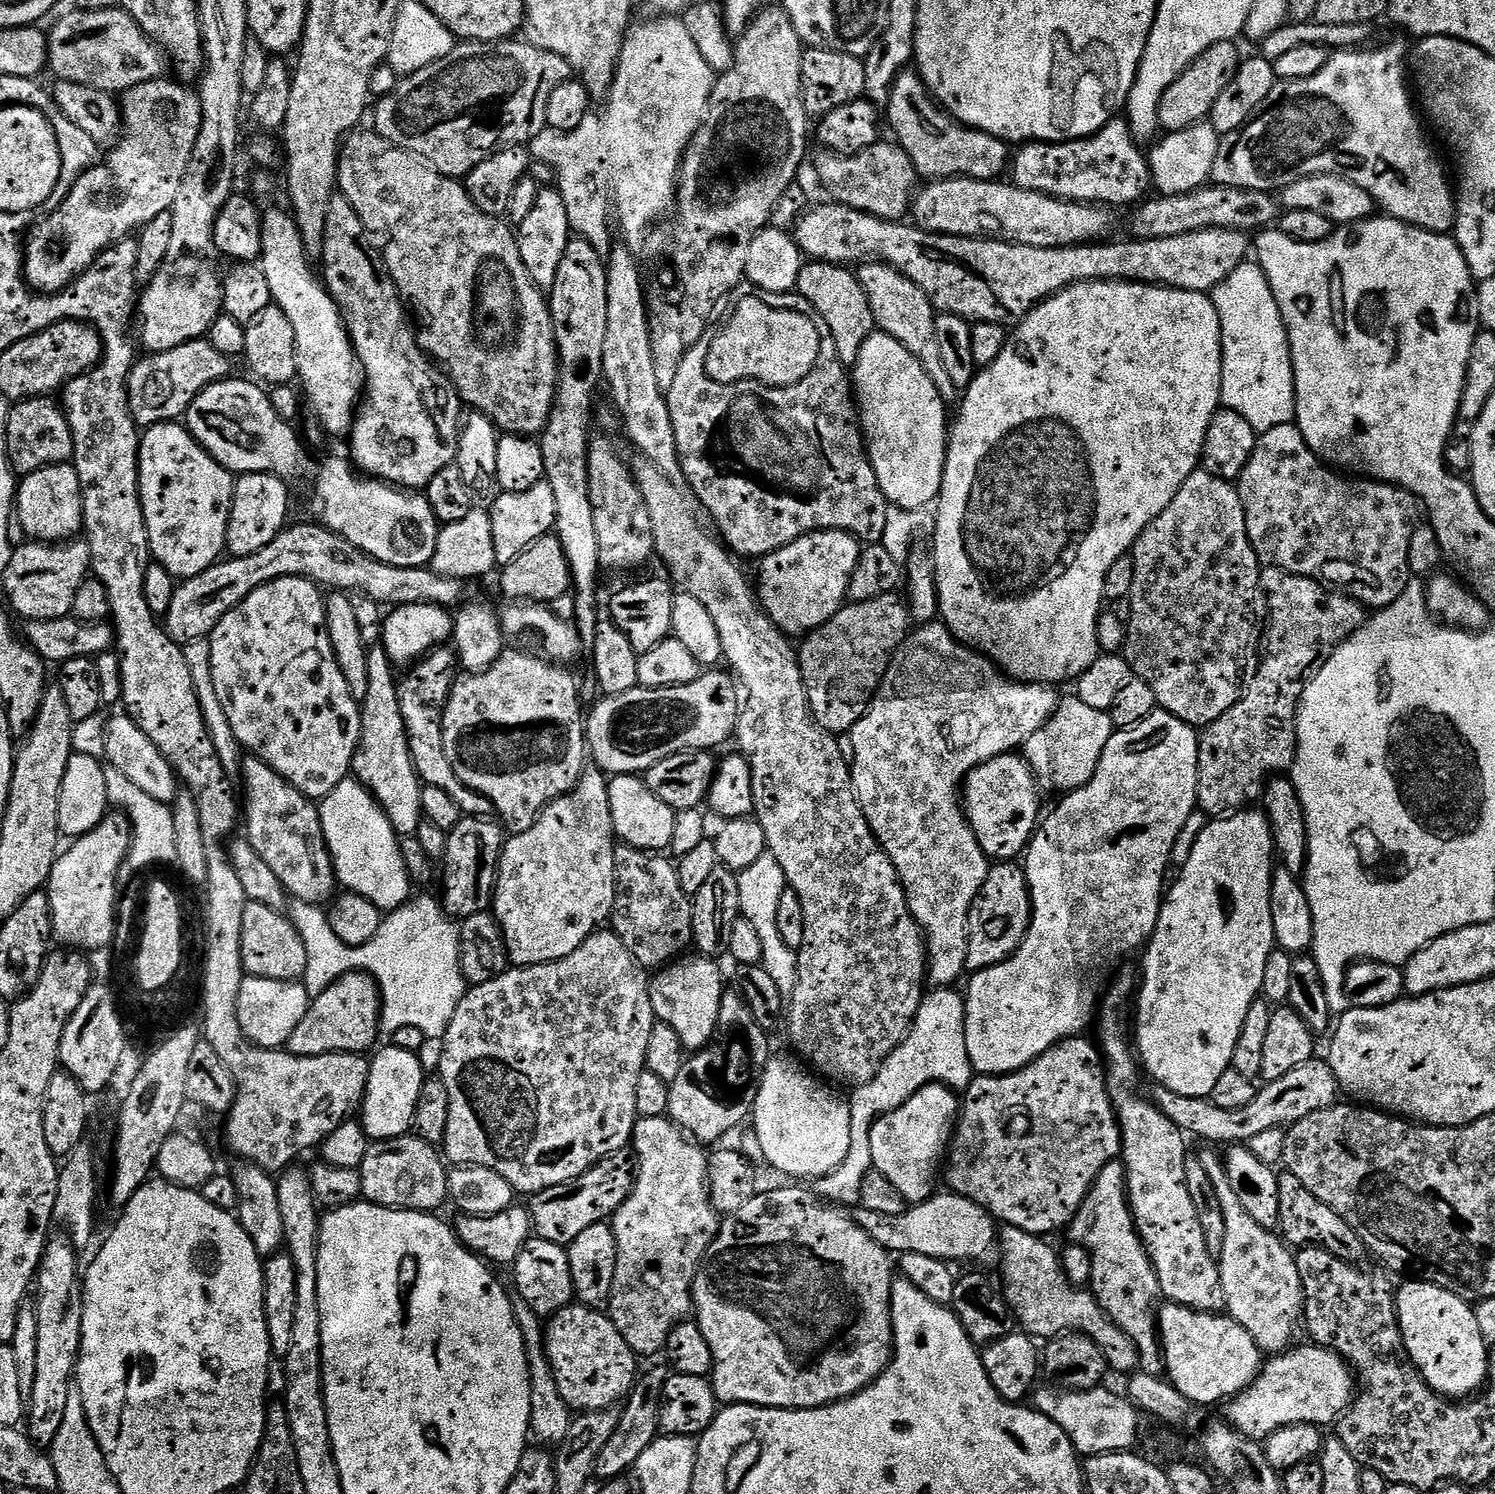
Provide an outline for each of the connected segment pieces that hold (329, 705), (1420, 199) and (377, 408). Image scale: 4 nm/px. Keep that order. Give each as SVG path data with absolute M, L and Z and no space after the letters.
M287 579L282 580L276 580L272 582L271 584L262 585L261 588L258 588L254 590L248 597L245 598L245 600L234 606L232 610L230 610L222 619L220 622L218 622L215 629L213 629L211 635L210 635L210 642L212 642L212 645L208 648L208 653L206 653L206 659L208 661L208 667L212 670L212 681L214 682L214 694L218 694L218 702L222 706L222 710L226 714L226 718L230 722L230 730L233 734L236 736L236 742L240 745L241 749L247 750L248 748L250 751L252 751L251 755L253 757L259 758L265 764L267 764L269 767L273 769L277 773L277 775L280 776L280 778L288 781L289 784L291 784L293 787L297 789L300 793L302 793L303 796L307 796L309 800L313 802L319 802L324 799L324 797L329 796L332 791L334 790L334 786L338 786L342 783L343 780L349 779L350 773L352 771L352 760L356 756L356 749L360 747L360 709L361 705L357 703L357 701L352 699L352 693L348 690L348 683L345 682L343 678L335 678L336 680L332 680L332 672L333 669L329 667L327 668L326 665L324 665L324 652L326 656L326 648L325 645L322 643L322 636L320 633L320 636L318 633L316 633L316 628L314 625L311 624L310 621L308 621L308 612L306 611L305 603L301 600L301 597L298 595L298 592L291 588L293 586Z
M1392 40L1381 48L1364 51L1333 51L1313 76L1301 78L1304 84L1296 84L1293 80L1276 82L1270 94L1236 130L1219 137L1211 183L1276 194L1307 176L1341 176L1366 190L1379 207L1381 204L1388 211L1385 213L1391 219L1427 232L1451 233L1456 222L1454 188L1449 177L1448 180L1444 177L1444 168L1420 129L1421 117L1414 107L1413 97L1412 100L1408 97L1409 81L1408 84L1404 81L1410 44L1408 48L1406 41Z
M332 222L322 233L322 283L338 309L362 373L363 400L352 421L350 460L361 473L377 481L404 490L424 490L438 470L455 461L461 405L454 399L449 381L426 359L417 333L413 329L411 332L404 321L401 301L390 291L378 268L376 273L371 258L364 253L365 245L356 241L357 229L353 228Z

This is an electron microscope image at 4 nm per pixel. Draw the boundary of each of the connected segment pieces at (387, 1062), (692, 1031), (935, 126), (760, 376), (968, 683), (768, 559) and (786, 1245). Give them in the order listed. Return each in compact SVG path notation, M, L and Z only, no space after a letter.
M393 1044L387 1047L369 1061L367 1088L360 1107L360 1123L365 1135L374 1142L395 1140L409 1133L413 1127L412 1118L421 1096L421 1088L426 1079L421 1057L417 1053Z
M681 959L660 968L648 985L657 1021L672 1029L681 1048L685 1050L701 1050L713 1043L717 1035L720 999L726 989L726 984L720 981L720 968L715 959L695 959Z
M904 70L897 76L891 86L886 101L888 107L888 124L892 127L895 143L904 148L909 155L910 162L916 168L917 177L925 181L934 180L996 180L1005 175L1010 164L1010 148L1005 141L998 140L985 132L978 132L973 128L966 128L963 124L952 119L947 112L941 110L934 103L933 97L929 95L915 71Z
M748 296L745 300L738 301L732 317L725 322L724 329L716 337L711 337L706 354L708 377L718 384L737 384L743 380L755 380L756 383L770 388L788 388L791 384L802 382L802 378L817 371L816 363L820 360L821 329L817 321L811 315L808 317L800 312L791 312L788 308L775 308L774 305L759 300L764 298L756 296Z
M933 622L917 627L905 639L903 645L896 649L895 656L888 663L888 669L884 675L883 682L880 684L880 689L872 697L872 704L866 710L866 714L862 719L852 728L850 733L850 739L852 739L850 787L873 836L876 838L876 843L888 855L890 862L900 876L900 885L903 886L904 896L908 900L908 911L912 913L912 917L916 920L916 925L920 928L926 941L926 980L929 985L936 988L947 988L955 985L957 983L955 980L960 975L965 975L966 946L968 945L968 911L972 909L976 896L986 882L990 867L988 857L985 856L980 844L977 843L976 835L972 832L972 828L969 827L968 819L964 816L962 807L962 785L964 779L970 774L970 770L974 770L979 764L985 764L987 760L992 760L996 756L1009 755L1013 750L1023 746L1056 711L1058 707L1056 692L1057 689L1052 686L1021 684L1011 678L1005 678L998 671L997 665L993 664L991 660L963 647L959 639L953 636L944 627L943 623Z
M810 532L808 535L790 542L785 548L763 557L760 564L760 581L754 584L754 596L765 616L785 637L797 638L821 628L848 600L850 578L860 561L861 541L848 532Z
M796 1186L800 1188L776 1188L773 1192L757 1191L754 1198L750 1198L750 1202L746 1202L746 1206L742 1206L742 1210L732 1212L728 1216L723 1217L720 1232L712 1243L708 1245L708 1255L700 1262L700 1268L696 1272L696 1277L692 1279L692 1307L694 1309L694 1321L701 1330L701 1336L706 1340L707 1346L710 1348L710 1354L713 1356L712 1371L710 1379L712 1381L712 1389L716 1395L717 1401L721 1405L729 1404L753 1404L754 1406L762 1406L763 1408L824 1408L827 1404L836 1404L840 1400L849 1400L852 1396L857 1396L862 1389L870 1386L877 1378L888 1369L888 1364L892 1361L892 1353L894 1345L892 1342L892 1281L894 1279L894 1264L890 1261L890 1253L878 1242L874 1242L872 1237L856 1223L851 1215L843 1216L841 1209L836 1206L829 1206L825 1201L819 1199L815 1191L806 1189L804 1186Z

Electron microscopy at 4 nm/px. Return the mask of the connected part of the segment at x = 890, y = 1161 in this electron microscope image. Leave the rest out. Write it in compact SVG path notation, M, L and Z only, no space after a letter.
M927 1084L918 1094L911 1096L898 1110L880 1116L870 1130L870 1154L872 1167L890 1180L894 1190L902 1194L909 1205L920 1204L933 1195L932 1183L936 1180L935 1164L945 1159L949 1151L960 1111L961 1101L947 1084Z

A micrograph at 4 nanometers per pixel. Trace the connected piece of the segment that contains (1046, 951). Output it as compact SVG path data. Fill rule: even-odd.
M1153 710L1149 713L1148 717L1140 724L1134 725L1132 728L1126 728L1123 730L1113 731L1110 742L1106 742L1106 750L1102 750L1102 758L1098 762L1098 766L1094 770L1094 774L1090 778L1088 784L1084 784L1081 788L1076 789L1075 792L1069 792L1063 797L1064 800L1048 817L1043 817L1042 823L1037 827L1036 831L1032 833L1032 839L1028 841L1028 847L1022 856L1022 867L1024 869L1024 877L1028 880L1028 894L1032 897L1032 922L1028 925L1028 931L1024 933L1024 940L1020 944L1020 947L1008 957L1007 960L1003 960L1000 964L995 964L989 968L983 968L980 972L971 973L970 979L972 981L968 984L968 992L963 993L964 997L964 1033L966 1034L966 1054L970 1058L972 1063L973 1073L982 1076L1007 1076L1010 1072L1017 1072L1020 1068L1026 1067L1030 1062L1034 1062L1042 1054L1046 1054L1046 1050L1050 1050L1055 1044L1060 1044L1064 1040L1071 1040L1079 1037L1080 1032L1088 1023L1093 1023L1094 1013L1098 1008L1098 996L1096 1000L1096 979L1100 976L1100 968L1108 968L1115 960L1123 958L1127 952L1132 952L1136 947L1139 949L1141 945L1145 943L1151 937L1152 931L1156 929L1156 923L1160 917L1160 905L1162 903L1162 897L1166 892L1166 880L1164 884L1164 871L1168 868L1168 859L1172 856L1172 847L1176 844L1176 839L1180 836L1180 831L1188 824L1188 819L1192 816L1192 811L1197 811L1198 805L1196 803L1196 787L1198 786L1198 754L1200 753L1200 737L1197 729L1193 728L1192 725L1182 722L1171 716L1168 712L1163 710Z

